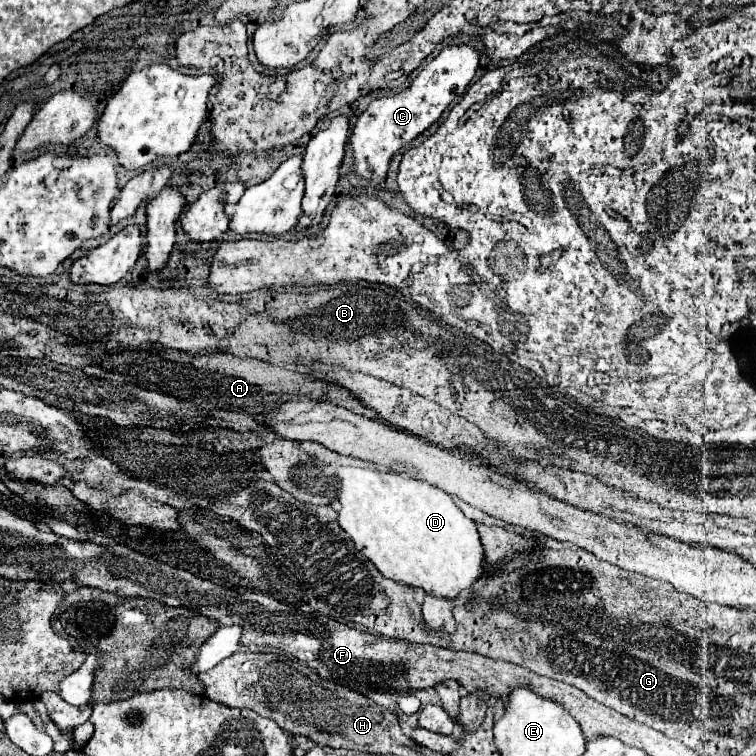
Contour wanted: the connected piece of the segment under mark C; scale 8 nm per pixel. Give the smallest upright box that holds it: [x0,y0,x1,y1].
[352,45,480,183]

